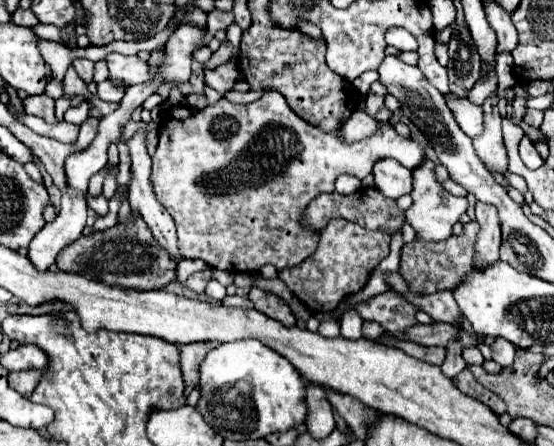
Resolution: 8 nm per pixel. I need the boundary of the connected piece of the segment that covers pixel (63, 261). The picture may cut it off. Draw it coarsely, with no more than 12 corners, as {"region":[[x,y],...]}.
{"region":[[132,211],[82,235],[60,271],[108,285],[164,289],[176,265]]}

